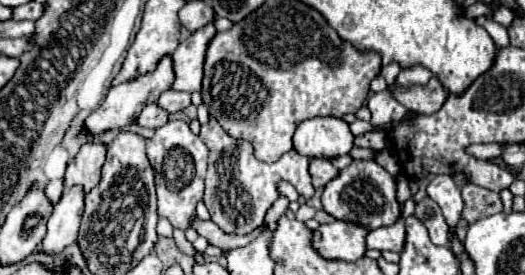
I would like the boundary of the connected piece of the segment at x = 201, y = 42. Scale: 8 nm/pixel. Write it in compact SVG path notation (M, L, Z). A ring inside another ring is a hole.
M210 22L204 26L204 30L198 30L190 34L172 54L172 66L176 80L172 84L172 90L178 92L196 92L202 86L202 66L204 66L204 50L208 42L214 38L216 28Z

